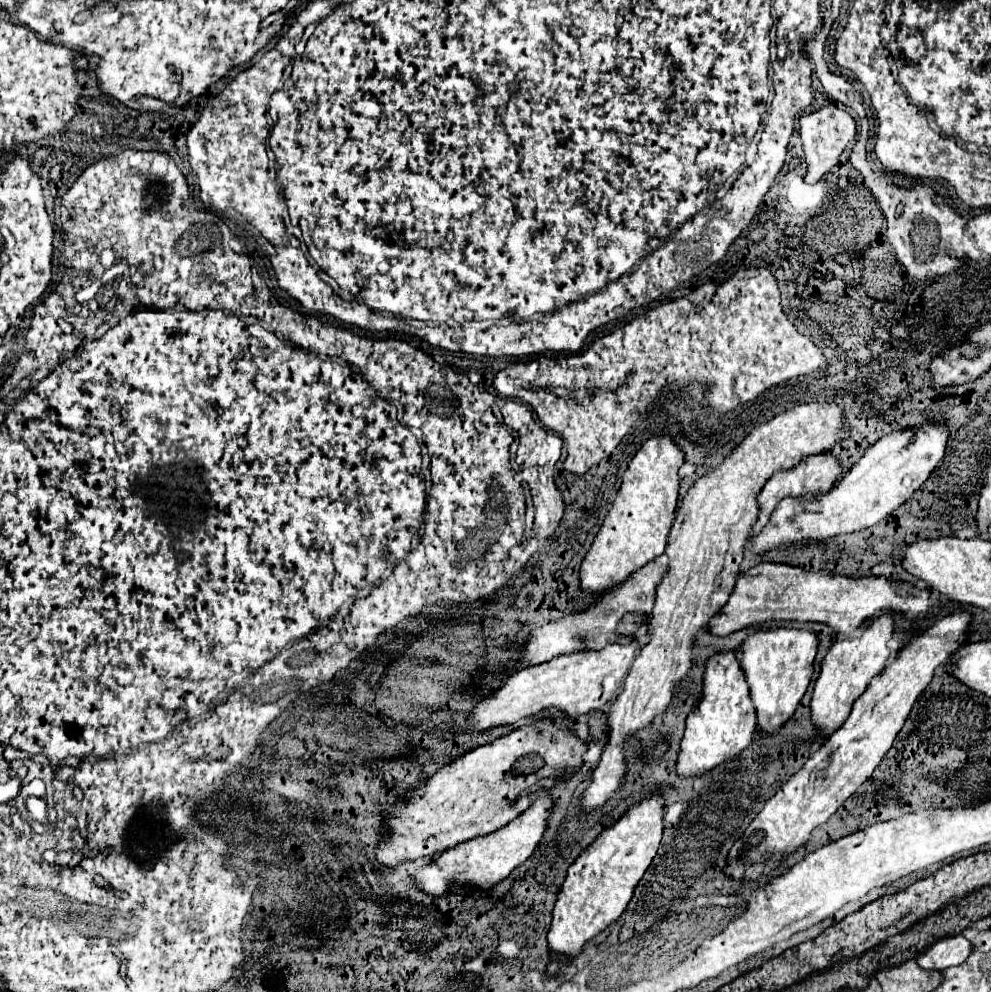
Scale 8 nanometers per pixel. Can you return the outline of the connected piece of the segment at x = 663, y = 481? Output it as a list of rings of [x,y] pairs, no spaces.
[[[667,435],[649,437],[623,473],[621,489],[605,517],[591,549],[581,565],[581,589],[601,593],[623,583],[635,569],[641,569],[665,551],[667,535],[675,519],[679,497],[679,467],[683,451]]]

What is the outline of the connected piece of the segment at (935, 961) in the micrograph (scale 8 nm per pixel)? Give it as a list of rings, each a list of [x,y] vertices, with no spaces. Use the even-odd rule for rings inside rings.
[[[953,935],[933,943],[923,955],[917,957],[917,963],[923,969],[943,971],[947,967],[961,965],[969,957],[969,953],[971,953],[971,943],[963,935]]]

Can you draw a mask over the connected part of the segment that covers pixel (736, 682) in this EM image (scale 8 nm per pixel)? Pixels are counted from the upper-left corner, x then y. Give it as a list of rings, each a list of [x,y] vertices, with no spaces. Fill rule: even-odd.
[[[733,651],[715,653],[707,659],[703,675],[703,697],[693,705],[687,715],[687,727],[681,741],[681,751],[677,759],[679,775],[699,775],[707,773],[723,761],[731,761],[741,753],[753,739],[755,733],[755,711],[749,697],[749,685],[745,673]]]

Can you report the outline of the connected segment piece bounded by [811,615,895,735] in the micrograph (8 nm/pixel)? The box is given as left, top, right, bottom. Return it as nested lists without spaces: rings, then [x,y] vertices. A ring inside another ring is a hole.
[[[881,615],[869,621],[869,625],[859,635],[837,639],[829,647],[825,659],[821,661],[821,671],[815,681],[815,691],[811,699],[811,719],[815,721],[819,733],[831,735],[835,729],[839,729],[847,719],[853,701],[859,695],[863,695],[867,683],[883,671],[883,667],[889,661],[887,643],[893,635],[893,627],[895,627],[895,619],[891,615]]]

